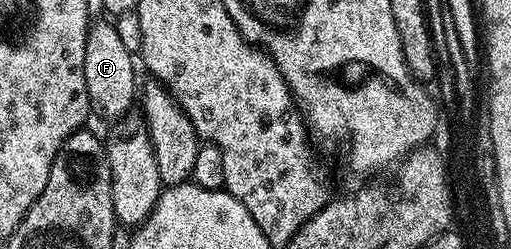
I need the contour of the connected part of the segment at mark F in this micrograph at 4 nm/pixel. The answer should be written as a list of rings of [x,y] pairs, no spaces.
[[[110,20],[95,21],[90,29],[86,32],[86,51],[84,52],[84,84],[88,84],[88,96],[90,104],[95,115],[103,114],[106,118],[114,118],[113,120],[122,120],[127,117],[126,114],[130,110],[130,105],[136,102],[136,86],[134,90],[134,62],[136,66],[135,55],[128,52],[128,48],[124,48],[123,42],[120,40],[120,32],[117,25]]]

